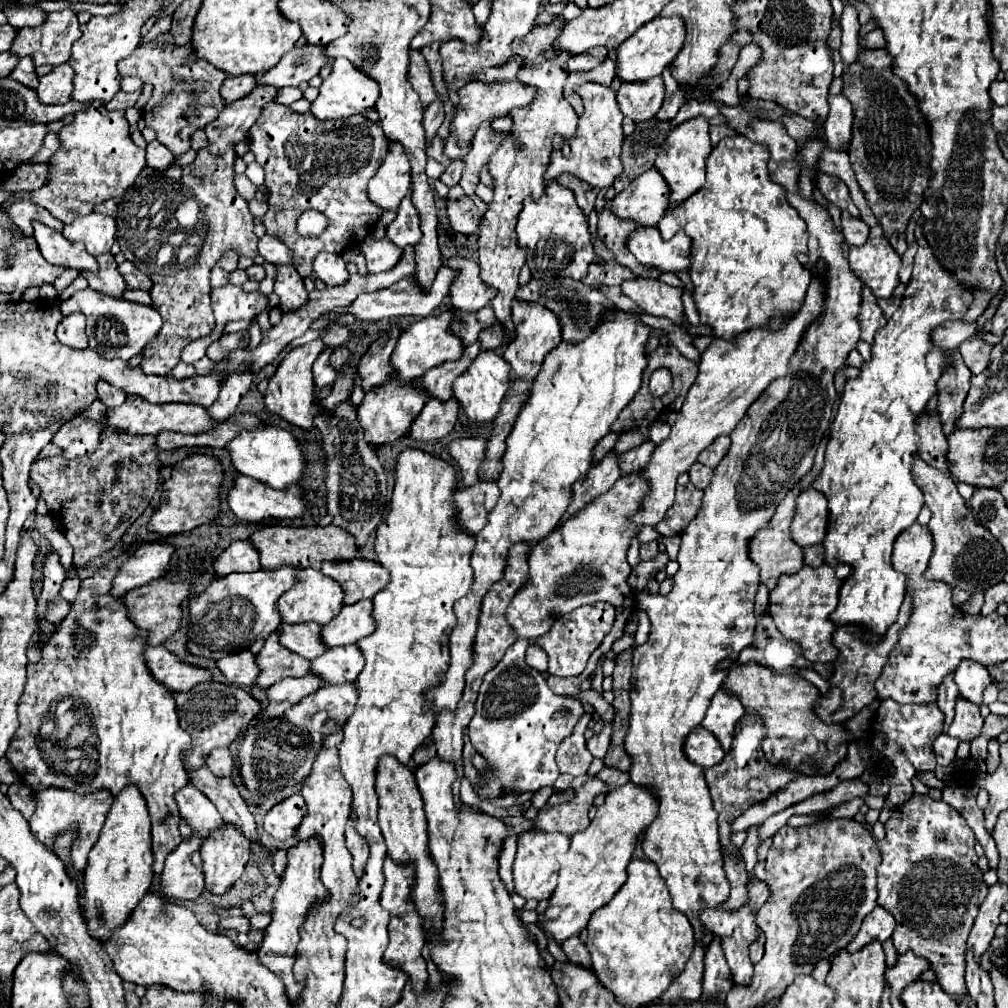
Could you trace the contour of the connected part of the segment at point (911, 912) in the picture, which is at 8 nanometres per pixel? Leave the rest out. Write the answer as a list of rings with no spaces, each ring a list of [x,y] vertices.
[[[912,795],[906,803],[892,811],[894,817],[886,821],[886,839],[880,845],[882,863],[878,869],[878,905],[888,909],[896,919],[892,933],[894,947],[898,953],[908,949],[930,961],[932,971],[938,975],[938,983],[950,995],[966,995],[964,985],[964,953],[966,939],[976,919],[978,907],[986,897],[986,883],[978,869],[978,855],[974,851],[974,833],[968,827],[962,813],[944,801],[934,801],[928,795]]]

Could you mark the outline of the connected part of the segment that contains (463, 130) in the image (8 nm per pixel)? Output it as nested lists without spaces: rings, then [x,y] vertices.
[[[494,81],[494,83],[468,83],[460,89],[460,107],[454,111],[452,131],[458,135],[460,147],[470,147],[472,139],[482,123],[492,123],[498,117],[508,117],[512,109],[526,107],[536,97],[536,87],[524,85],[520,81]]]

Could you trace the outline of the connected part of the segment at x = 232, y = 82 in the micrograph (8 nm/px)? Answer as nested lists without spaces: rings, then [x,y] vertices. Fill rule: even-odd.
[[[230,75],[222,83],[222,97],[226,103],[232,103],[244,95],[248,95],[256,87],[256,75]]]

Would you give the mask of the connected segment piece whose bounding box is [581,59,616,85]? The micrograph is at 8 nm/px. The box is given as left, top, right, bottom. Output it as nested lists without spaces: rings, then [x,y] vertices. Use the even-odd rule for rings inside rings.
[[[606,59],[600,67],[592,69],[587,72],[581,73],[582,78],[586,78],[586,81],[598,81],[598,83],[604,83],[604,85],[610,85],[614,75],[616,75],[616,69],[614,69],[614,61],[612,59]]]

